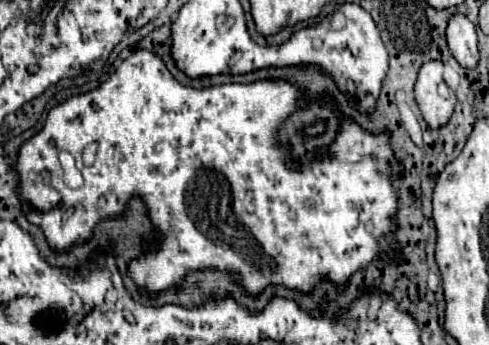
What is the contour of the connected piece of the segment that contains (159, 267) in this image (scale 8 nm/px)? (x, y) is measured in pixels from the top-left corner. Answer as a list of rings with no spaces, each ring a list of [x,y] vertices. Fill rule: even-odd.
[[[136,51],[134,55],[124,59],[122,65],[98,89],[94,89],[90,93],[84,93],[84,95],[76,95],[76,97],[68,99],[66,103],[56,105],[48,113],[48,121],[42,127],[42,131],[22,145],[22,151],[18,153],[18,173],[20,173],[20,185],[22,185],[20,191],[22,191],[22,197],[26,201],[30,201],[30,207],[34,209],[34,211],[28,213],[28,221],[36,223],[36,225],[42,225],[44,235],[46,235],[46,239],[48,239],[48,243],[54,251],[66,251],[66,249],[74,247],[76,243],[86,241],[92,235],[94,225],[98,223],[98,219],[106,219],[108,215],[120,213],[124,209],[126,201],[132,195],[142,195],[142,199],[146,201],[146,205],[150,209],[152,223],[162,233],[162,241],[160,241],[160,249],[156,253],[146,253],[138,261],[130,263],[130,277],[138,283],[138,287],[142,287],[144,291],[150,291],[154,295],[162,289],[172,289],[178,281],[182,281],[186,277],[186,273],[190,269],[222,267],[222,269],[238,271],[242,275],[246,291],[248,293],[252,291],[251,296],[258,296],[260,291],[270,283],[280,283],[280,285],[286,285],[290,289],[310,291],[318,279],[328,277],[328,279],[336,281],[338,285],[344,285],[344,281],[354,271],[366,267],[376,257],[388,255],[392,259],[400,259],[400,255],[390,251],[388,243],[386,243],[386,235],[390,231],[394,231],[394,227],[396,227],[392,217],[394,217],[394,211],[398,211],[398,201],[394,199],[394,187],[390,183],[390,175],[402,173],[402,167],[398,167],[398,163],[392,163],[394,155],[390,151],[390,143],[386,143],[386,139],[382,139],[382,135],[372,135],[372,133],[364,131],[360,125],[356,125],[354,121],[342,119],[342,129],[340,129],[334,145],[330,147],[330,157],[316,157],[308,167],[298,169],[298,171],[290,169],[288,165],[284,165],[282,149],[278,149],[274,145],[274,139],[276,139],[276,127],[288,115],[292,115],[296,111],[296,99],[300,97],[300,93],[302,91],[298,87],[294,87],[286,81],[256,81],[256,83],[248,83],[248,85],[232,83],[232,85],[218,85],[218,87],[210,87],[210,89],[184,87],[170,75],[170,71],[166,69],[166,65],[162,63],[160,57],[156,57],[152,51]],[[92,141],[98,141],[100,149],[98,149],[98,155],[96,155],[96,163],[86,167],[82,163],[82,149]],[[60,151],[68,151],[68,153],[74,155],[76,165],[84,175],[84,185],[80,189],[64,187],[62,167],[60,167],[60,161],[58,161]]]

